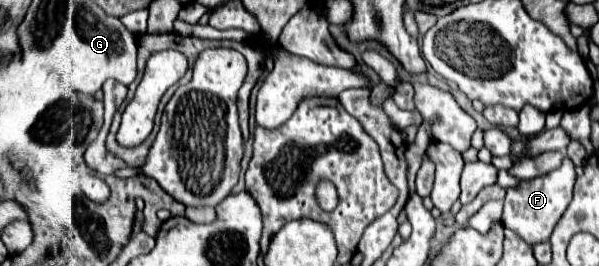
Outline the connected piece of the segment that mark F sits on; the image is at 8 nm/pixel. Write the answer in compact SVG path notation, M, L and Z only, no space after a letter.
M569 158L563 160L559 170L553 170L551 174L545 174L543 178L523 180L517 190L507 190L503 218L501 218L503 226L517 232L529 244L547 242L551 238L557 222L565 214L567 206L571 204L573 184L575 184L575 166Z

